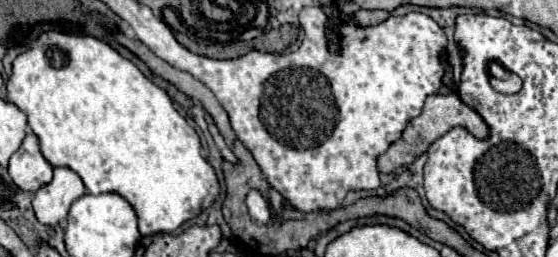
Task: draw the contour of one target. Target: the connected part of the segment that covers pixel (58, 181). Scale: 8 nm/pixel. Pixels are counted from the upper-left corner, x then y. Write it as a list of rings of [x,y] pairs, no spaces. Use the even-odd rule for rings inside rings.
[[[55,167],[51,183],[35,191],[35,215],[43,225],[57,225],[67,219],[71,203],[85,193],[87,189],[75,171],[71,171],[69,167]]]

